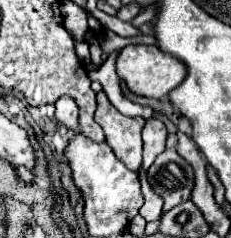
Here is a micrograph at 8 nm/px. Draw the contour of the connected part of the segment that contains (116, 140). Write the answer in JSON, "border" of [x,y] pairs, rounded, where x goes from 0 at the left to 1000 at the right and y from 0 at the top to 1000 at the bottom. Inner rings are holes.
{"border":[[[433,382],[416,399],[424,450],[407,475],[407,508],[442,534],[459,567],[459,601],[485,618],[511,676],[528,676],[563,718],[606,727],[615,702],[615,534],[632,508],[615,492],[537,492],[519,483],[476,424],[459,416],[459,391]]]}

